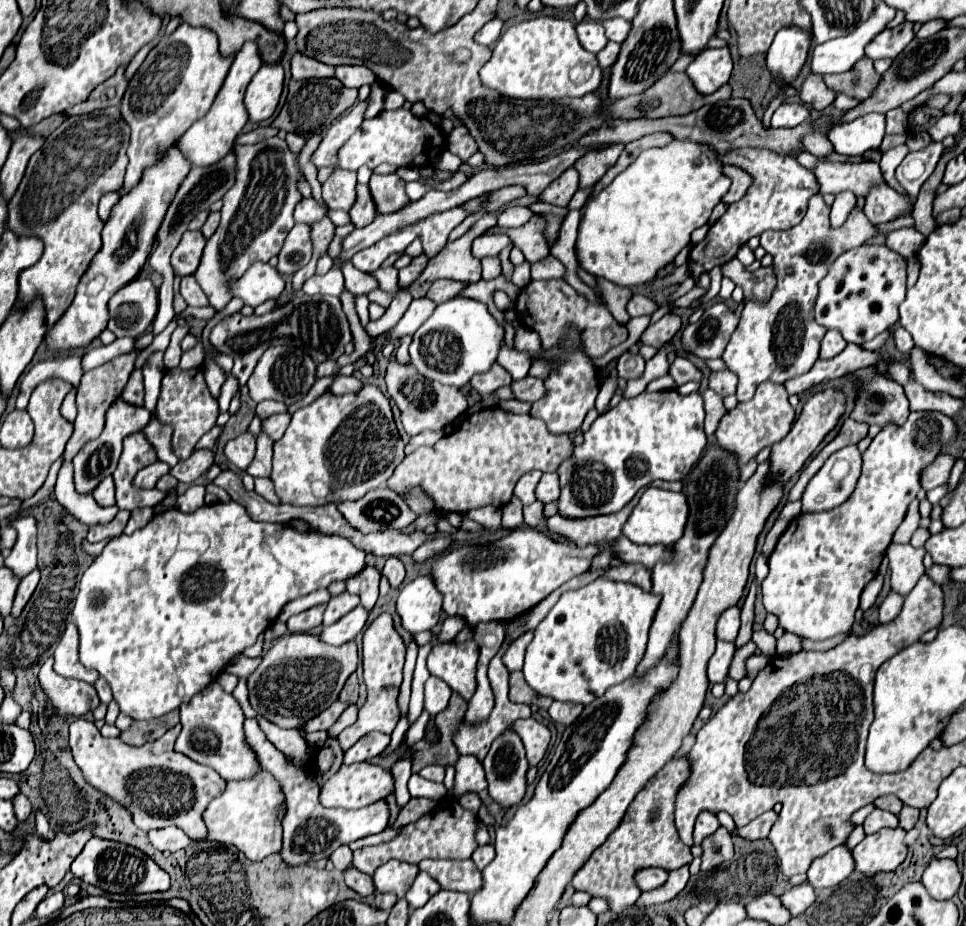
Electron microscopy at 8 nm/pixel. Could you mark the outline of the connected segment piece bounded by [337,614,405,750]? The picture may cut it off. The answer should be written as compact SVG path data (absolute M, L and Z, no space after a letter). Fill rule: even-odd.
M381 614L371 622L371 626L363 632L363 680L367 684L367 702L359 710L359 718L353 726L347 726L339 736L339 746L349 750L361 736L369 732L391 734L395 724L399 722L397 696L403 682L403 662L405 662L405 644L397 630L393 628L393 620L389 614Z

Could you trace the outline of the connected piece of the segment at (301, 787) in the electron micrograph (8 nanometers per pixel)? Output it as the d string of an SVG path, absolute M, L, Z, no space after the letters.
M255 718L245 720L245 740L247 740L249 748L255 752L257 762L263 768L267 768L273 776L277 776L277 780L283 784L289 812L283 820L283 848L279 854L287 866L295 868L301 864L317 862L321 858L329 858L331 852L335 848L339 848L341 844L349 844L349 842L365 838L369 834L379 834L387 828L389 810L387 810L385 800L365 806L365 808L359 808L359 810L323 808L319 804L319 786L315 782L315 776L307 770L303 772L301 768L287 764L285 756L271 742L267 742L267 738L263 738L263 732L261 732Z

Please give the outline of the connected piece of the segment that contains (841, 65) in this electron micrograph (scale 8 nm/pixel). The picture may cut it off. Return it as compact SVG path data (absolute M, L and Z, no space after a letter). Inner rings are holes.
M877 2L873 16L867 22L859 24L855 32L843 38L829 40L827 44L815 46L811 64L809 64L811 72L813 74L841 74L851 70L853 64L865 56L863 48L873 40L873 36L885 30L887 22L891 22L893 16L895 16L893 8L887 8L887 4Z

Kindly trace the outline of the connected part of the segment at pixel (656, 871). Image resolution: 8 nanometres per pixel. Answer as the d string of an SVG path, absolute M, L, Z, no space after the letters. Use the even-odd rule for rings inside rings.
M645 868L643 872L637 872L637 884L643 892L655 890L667 882L667 872L661 868Z

